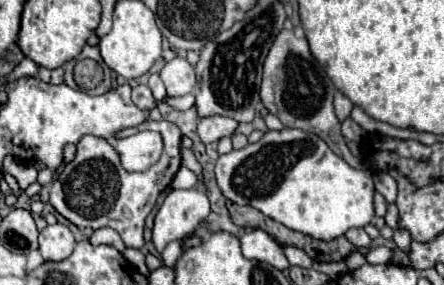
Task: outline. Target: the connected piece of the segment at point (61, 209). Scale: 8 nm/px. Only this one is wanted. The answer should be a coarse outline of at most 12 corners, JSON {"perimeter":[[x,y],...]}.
{"perimeter":[[146,120],[160,160],[126,172],[118,152],[84,136],[50,204],[84,228],[144,246],[144,220],[180,168],[180,130]]}

